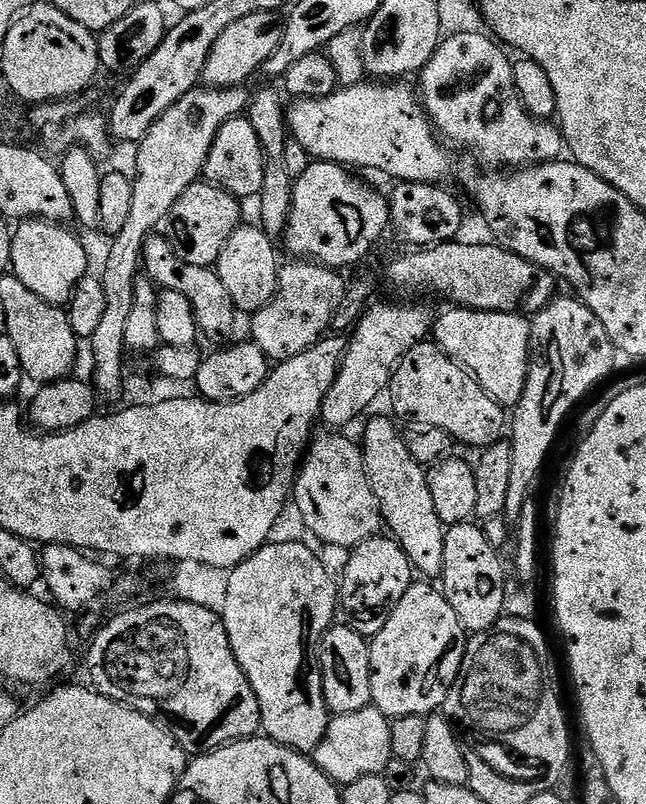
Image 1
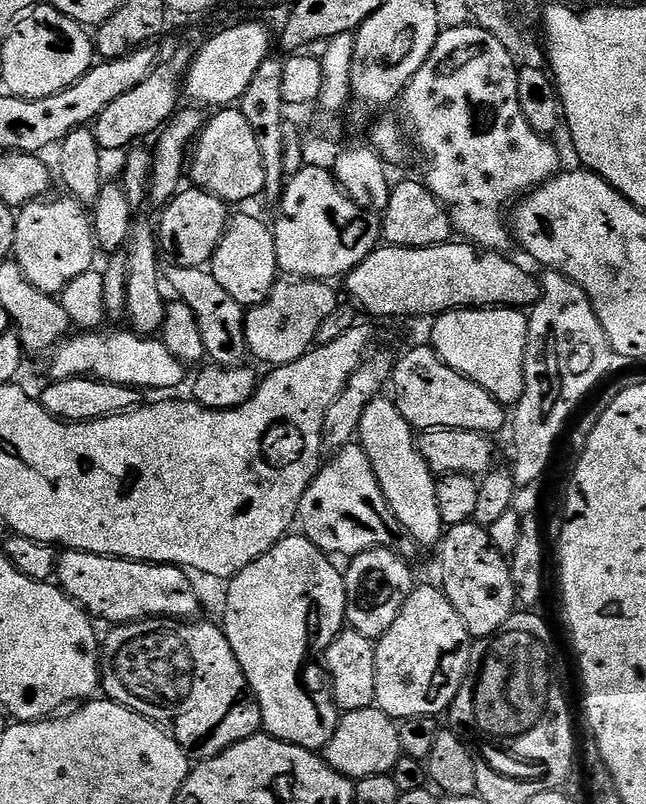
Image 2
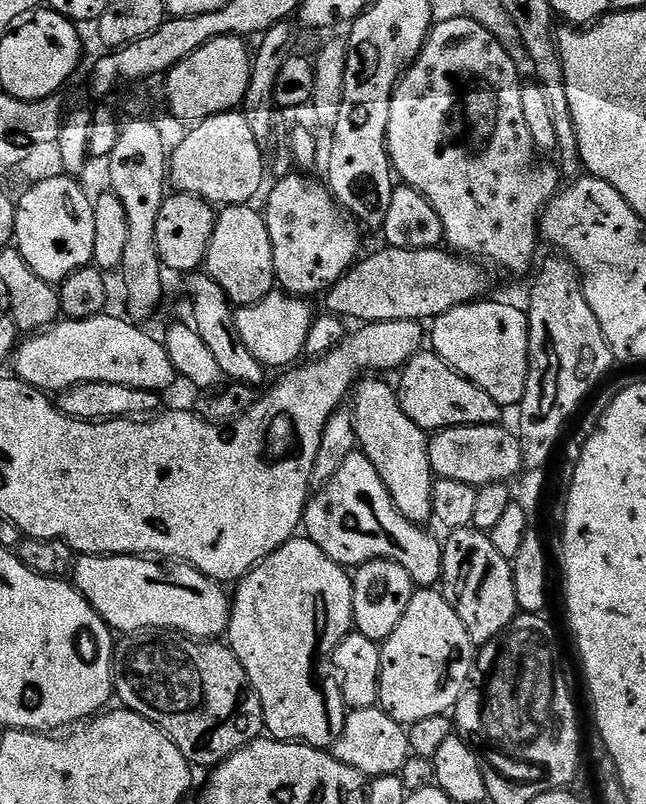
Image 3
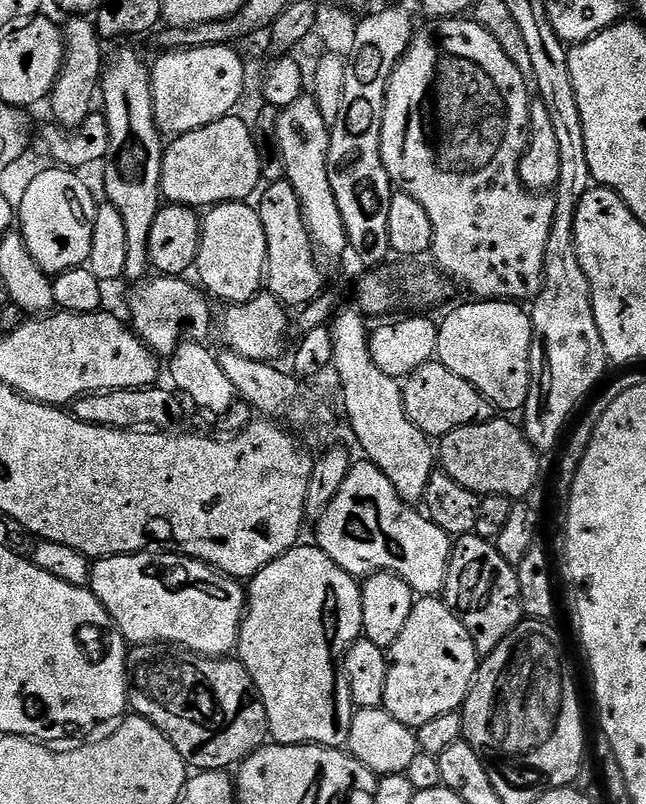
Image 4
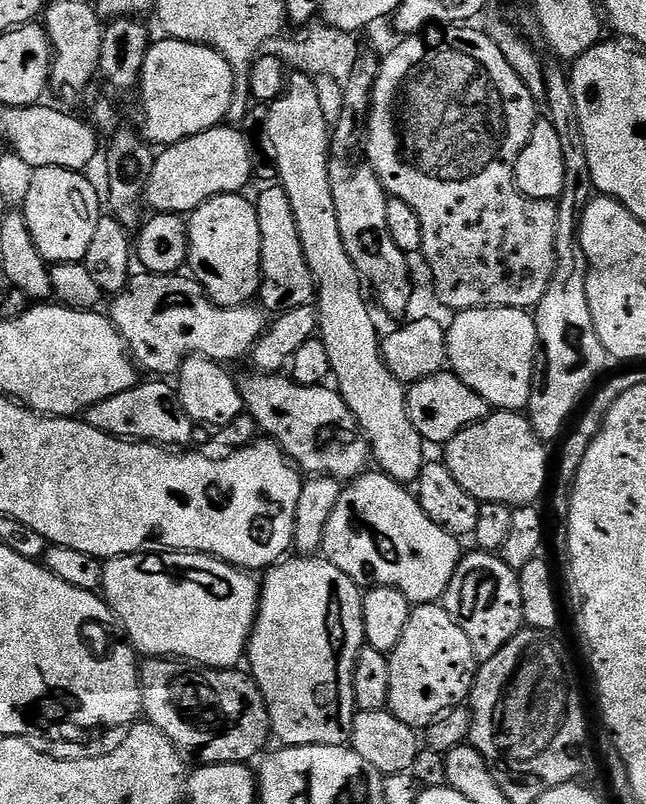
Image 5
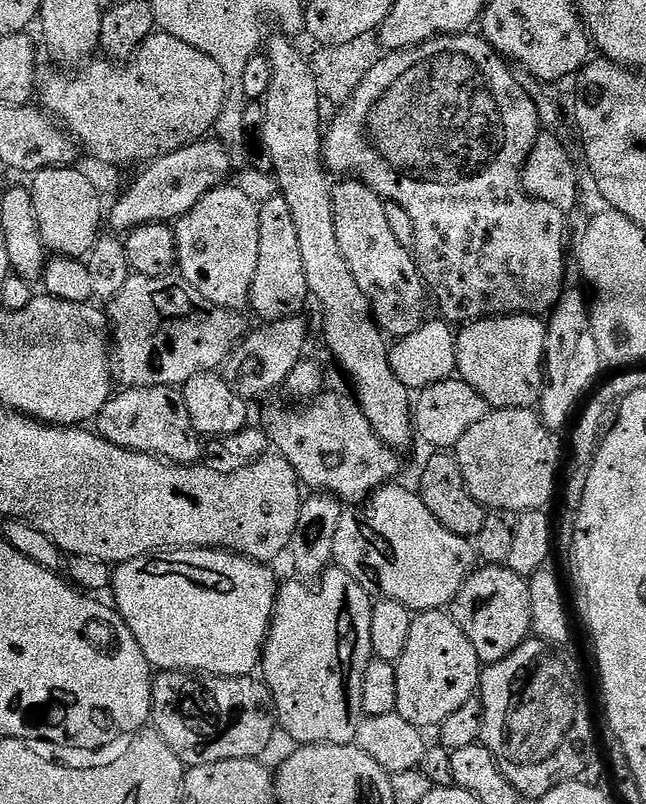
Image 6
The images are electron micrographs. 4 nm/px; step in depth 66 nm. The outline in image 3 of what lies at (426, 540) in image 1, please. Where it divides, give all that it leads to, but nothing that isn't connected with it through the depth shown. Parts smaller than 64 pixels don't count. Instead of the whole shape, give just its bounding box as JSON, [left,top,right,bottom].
[350,379,434,526]

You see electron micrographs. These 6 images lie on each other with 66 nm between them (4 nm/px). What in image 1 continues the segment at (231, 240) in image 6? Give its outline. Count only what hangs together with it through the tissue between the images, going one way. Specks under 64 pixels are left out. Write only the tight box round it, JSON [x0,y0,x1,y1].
[215,226,281,314]

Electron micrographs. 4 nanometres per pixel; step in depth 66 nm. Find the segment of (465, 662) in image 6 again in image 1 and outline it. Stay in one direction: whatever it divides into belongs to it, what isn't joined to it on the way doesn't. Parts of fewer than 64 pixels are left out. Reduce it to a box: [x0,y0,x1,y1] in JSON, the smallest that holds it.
[368,582,470,718]

